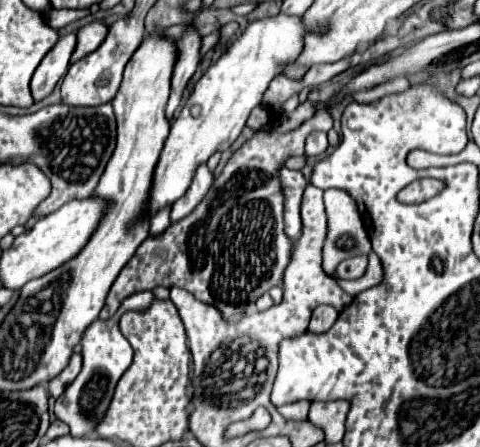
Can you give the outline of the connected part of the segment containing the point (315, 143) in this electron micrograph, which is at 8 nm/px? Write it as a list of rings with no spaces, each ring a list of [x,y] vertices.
[[[313,132],[313,134],[309,134],[307,144],[305,144],[305,154],[307,156],[325,154],[327,148],[329,148],[329,142],[327,142],[327,134],[325,132]]]

